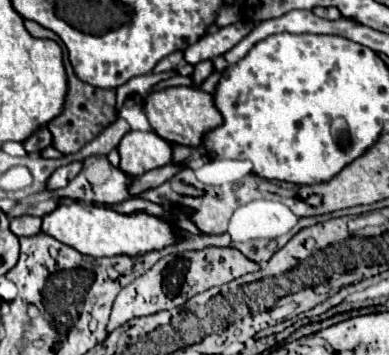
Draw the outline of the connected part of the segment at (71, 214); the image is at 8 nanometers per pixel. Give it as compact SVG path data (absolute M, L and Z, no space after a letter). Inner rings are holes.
M58 202L58 208L42 216L42 232L54 236L62 244L68 244L76 248L82 254L100 258L100 256L118 256L118 254L130 254L140 256L150 250L164 248L168 244L176 242L176 236L172 234L172 226L148 216L148 214L118 214L110 208L94 206L94 204L62 204Z

